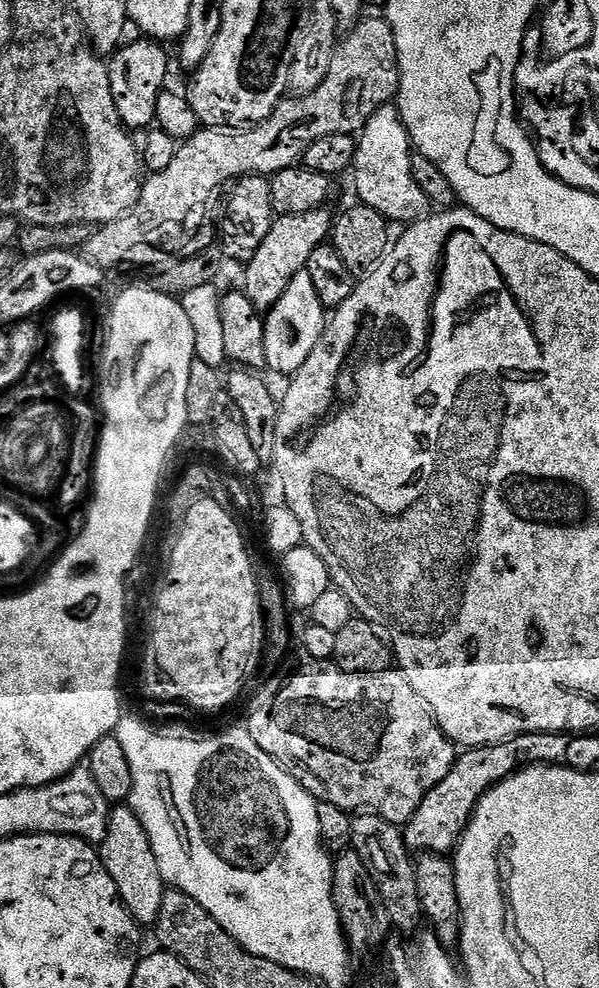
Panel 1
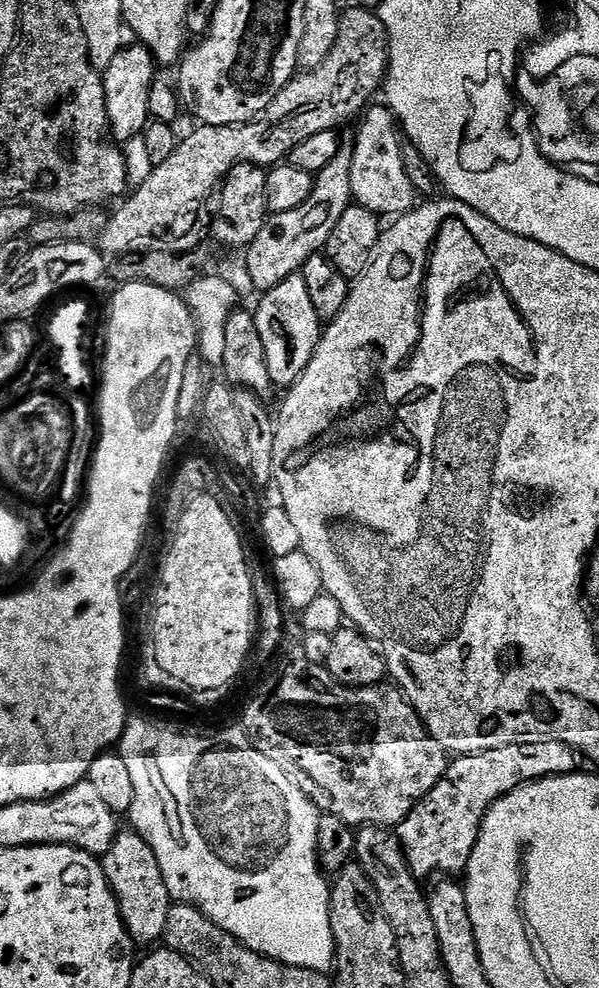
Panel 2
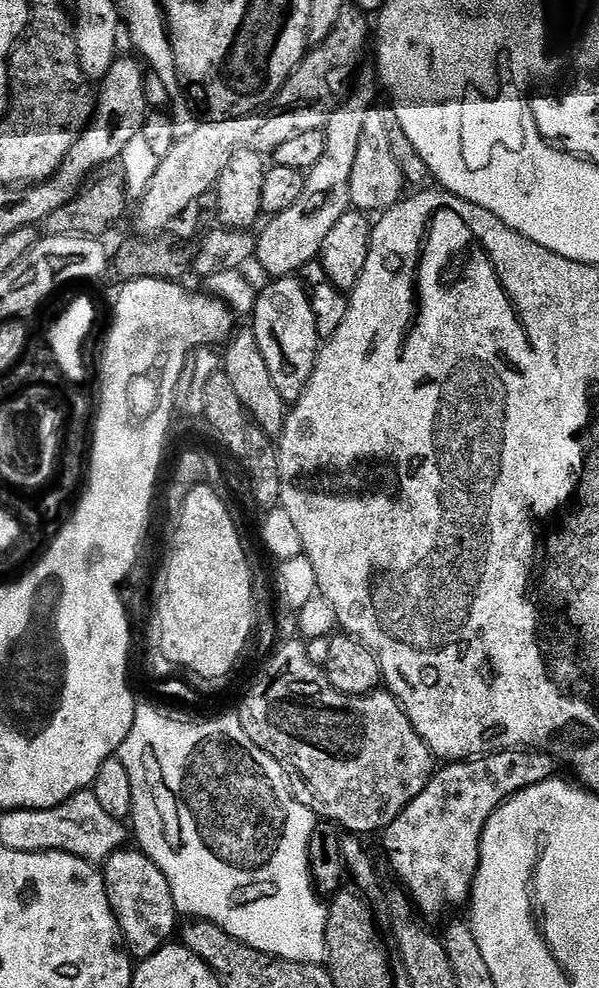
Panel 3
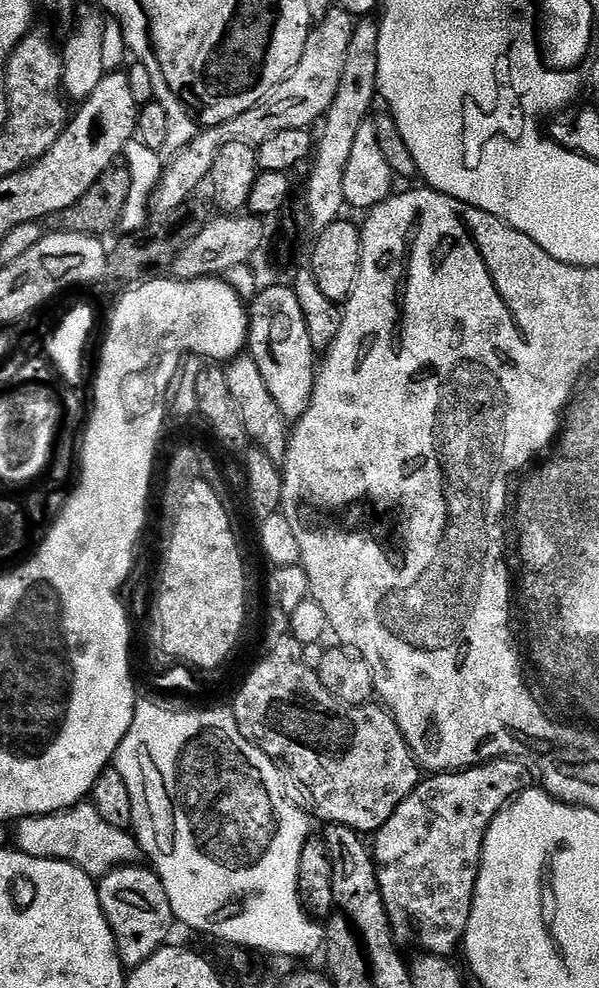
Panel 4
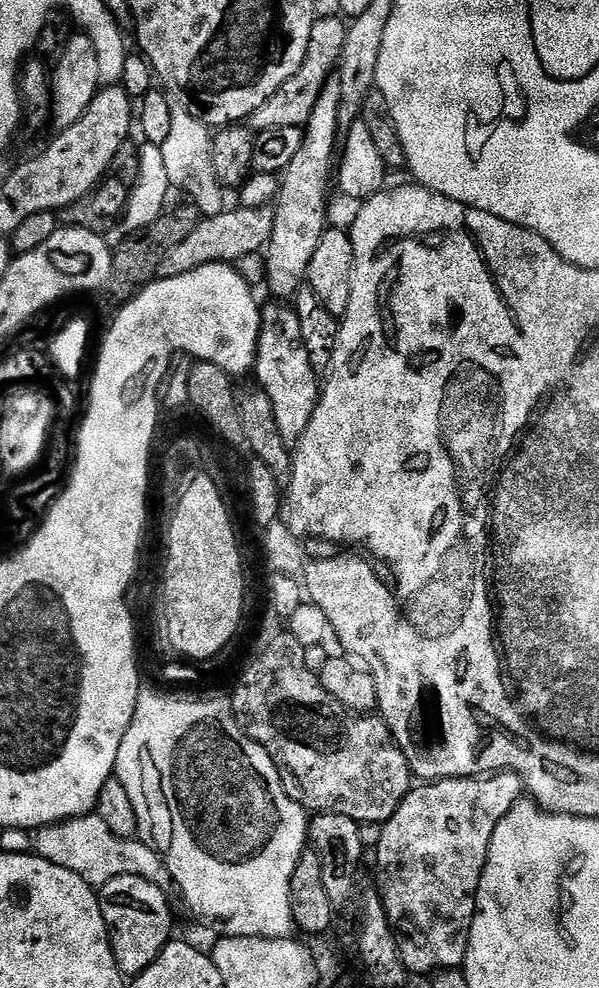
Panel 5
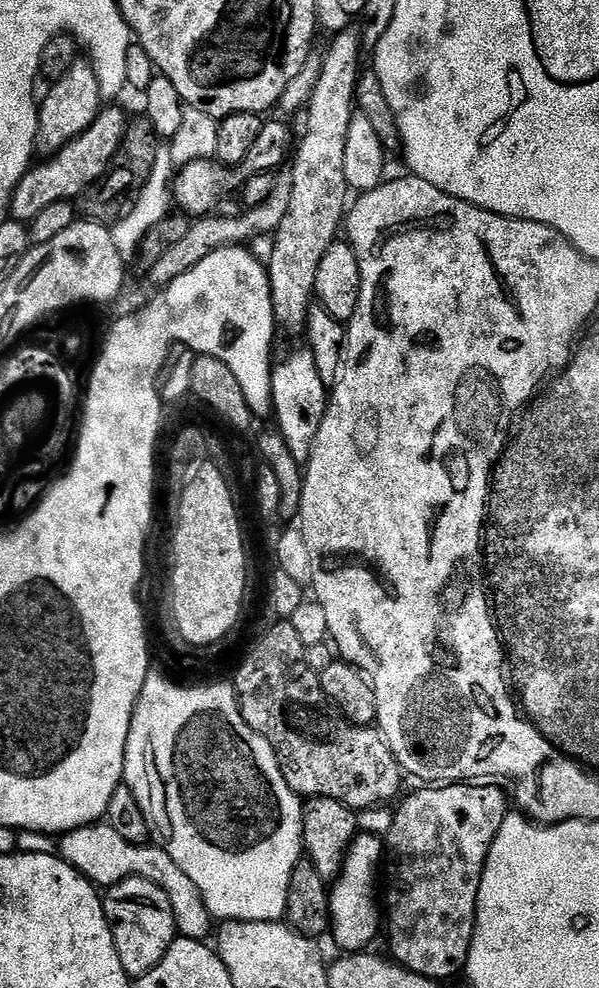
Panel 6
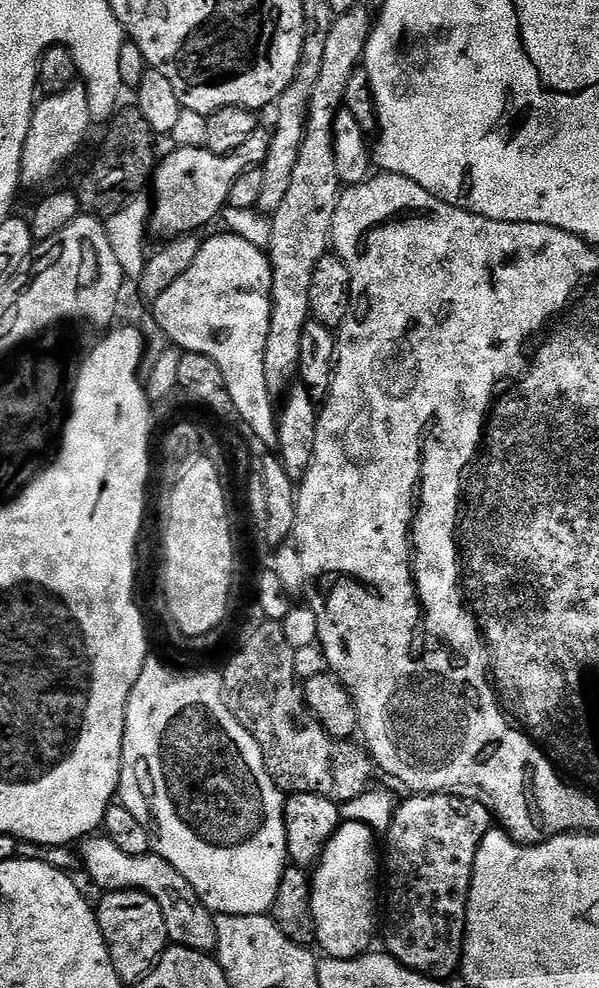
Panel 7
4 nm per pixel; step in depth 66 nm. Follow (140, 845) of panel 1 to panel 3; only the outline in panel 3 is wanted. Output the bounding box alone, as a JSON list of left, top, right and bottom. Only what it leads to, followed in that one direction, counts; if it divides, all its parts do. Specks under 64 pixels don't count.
[103,850,178,961]

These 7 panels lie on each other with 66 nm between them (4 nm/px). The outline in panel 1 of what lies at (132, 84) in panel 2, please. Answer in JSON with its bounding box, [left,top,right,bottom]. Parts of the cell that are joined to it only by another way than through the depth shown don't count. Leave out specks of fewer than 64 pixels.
[107,38,168,130]

